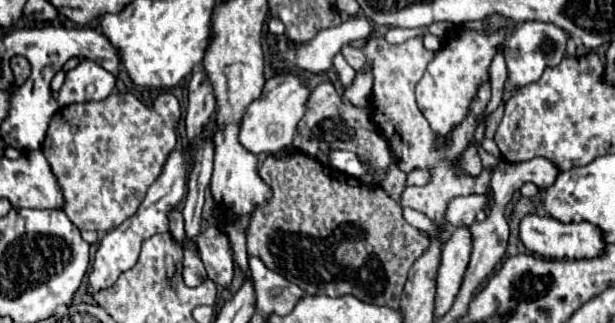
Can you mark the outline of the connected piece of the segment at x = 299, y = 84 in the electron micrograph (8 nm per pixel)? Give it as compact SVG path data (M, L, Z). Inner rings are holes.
M279 71L273 77L269 77L265 81L261 97L255 99L247 107L247 113L243 115L241 131L239 131L241 145L255 155L277 153L277 151L289 147L295 137L297 123L305 113L307 97L309 97L309 89L305 85L305 77L301 77L297 73L285 73L285 71Z

